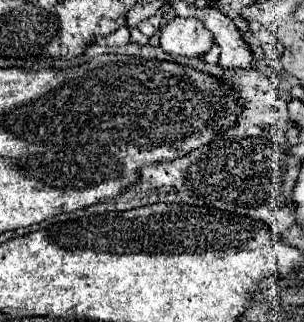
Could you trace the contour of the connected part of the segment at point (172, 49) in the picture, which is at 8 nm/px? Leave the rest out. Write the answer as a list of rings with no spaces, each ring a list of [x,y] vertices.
[[[170,18],[160,34],[160,46],[168,54],[202,56],[210,50],[212,32],[200,18]]]

